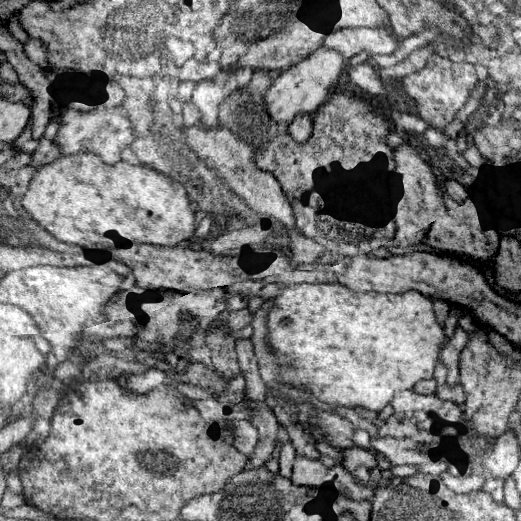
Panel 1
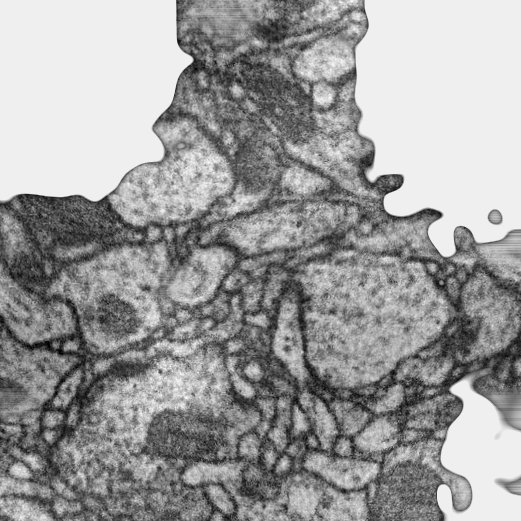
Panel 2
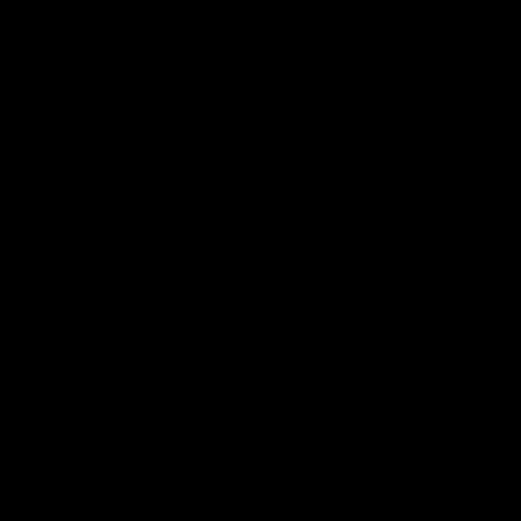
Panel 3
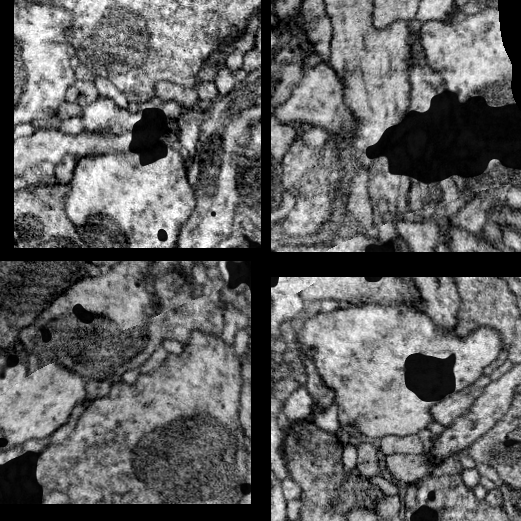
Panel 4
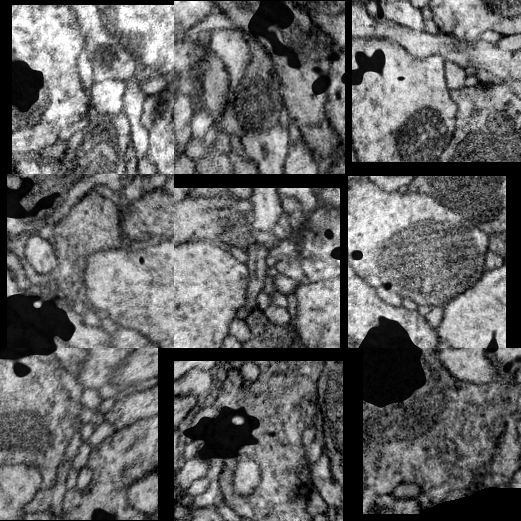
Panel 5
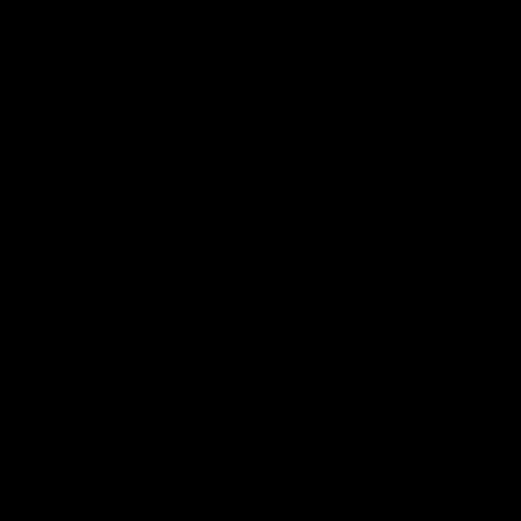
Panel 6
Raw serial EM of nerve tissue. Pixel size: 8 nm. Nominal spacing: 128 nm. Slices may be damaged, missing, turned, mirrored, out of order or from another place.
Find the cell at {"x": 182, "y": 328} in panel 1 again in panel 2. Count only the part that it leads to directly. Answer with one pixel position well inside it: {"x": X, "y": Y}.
{"x": 196, "y": 283}

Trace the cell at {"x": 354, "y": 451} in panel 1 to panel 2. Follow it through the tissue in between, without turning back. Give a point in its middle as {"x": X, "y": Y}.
{"x": 382, "y": 433}

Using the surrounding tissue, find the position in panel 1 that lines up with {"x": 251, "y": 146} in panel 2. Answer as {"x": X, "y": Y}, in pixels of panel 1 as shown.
{"x": 228, "y": 191}

